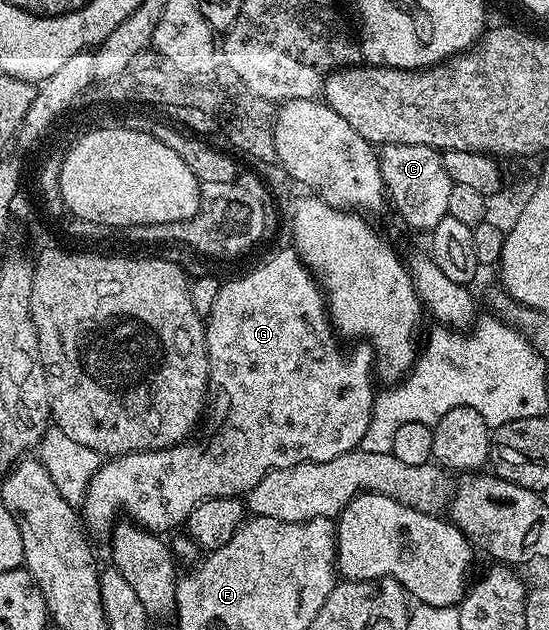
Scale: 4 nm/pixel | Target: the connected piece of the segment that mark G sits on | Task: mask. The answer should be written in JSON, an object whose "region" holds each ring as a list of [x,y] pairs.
{"region":[[[287,250],[278,252],[271,260],[263,262],[259,268],[238,276],[235,280],[225,281],[222,284],[220,294],[216,294],[216,302],[212,306],[210,315],[205,317],[206,325],[206,353],[208,354],[208,420],[210,416],[210,436],[198,440],[195,444],[183,442],[174,444],[170,448],[161,448],[151,452],[133,452],[127,456],[115,456],[107,459],[91,478],[87,488],[86,499],[80,505],[80,515],[85,527],[91,533],[106,532],[113,529],[119,519],[118,511],[127,512],[133,523],[141,524],[149,532],[166,534],[169,528],[185,525],[186,519],[192,514],[194,507],[200,502],[211,500],[217,496],[231,498],[241,497],[250,492],[260,478],[264,478],[272,470],[277,468],[294,468],[298,464],[308,462],[328,462],[328,458],[340,458],[340,454],[355,451],[361,445],[364,438],[364,430],[368,430],[368,422],[374,413],[374,398],[376,395],[376,376],[372,371],[375,363],[374,349],[365,342],[353,345],[351,352],[345,352],[338,343],[339,337],[330,326],[330,318],[326,310],[324,293],[314,278],[313,272],[303,264],[297,252]]]}

